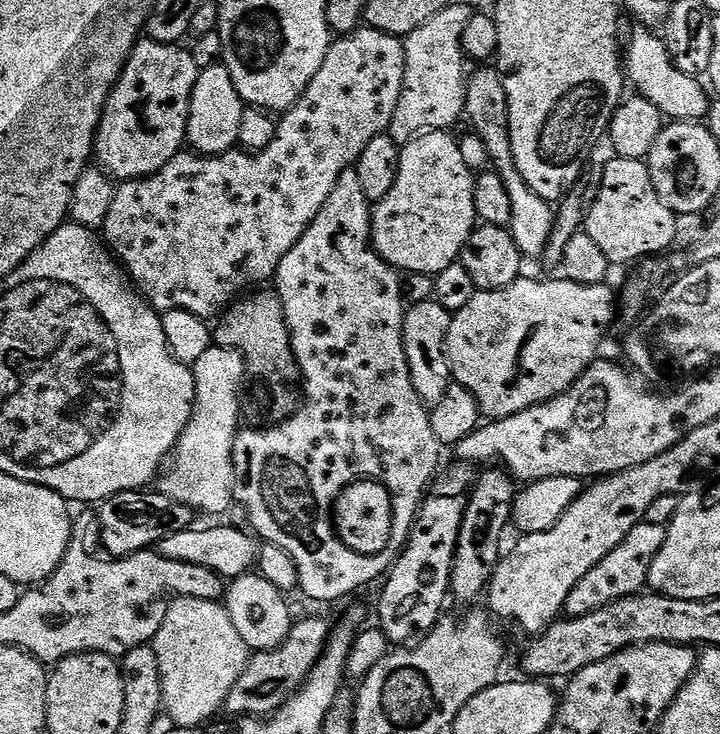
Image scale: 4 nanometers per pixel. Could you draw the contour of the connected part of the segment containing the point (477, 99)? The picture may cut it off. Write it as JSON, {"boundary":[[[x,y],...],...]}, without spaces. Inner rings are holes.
{"boundary":[[[492,66],[477,68],[480,69],[473,76],[471,73],[465,83],[463,115],[472,123],[471,131],[486,144],[491,167],[502,178],[502,182],[506,182],[506,194],[510,194],[510,210],[512,211],[510,231],[521,256],[543,257],[546,242],[550,242],[550,230],[554,226],[556,213],[549,201],[538,198],[538,194],[534,194],[534,190],[526,186],[522,174],[518,174],[518,166],[514,166],[514,150],[510,146],[508,99],[505,87],[502,86],[500,73]]]}

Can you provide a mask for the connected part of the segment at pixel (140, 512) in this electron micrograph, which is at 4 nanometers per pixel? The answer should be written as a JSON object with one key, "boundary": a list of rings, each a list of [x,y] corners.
{"boundary":[[[159,490],[120,492],[103,501],[100,508],[100,540],[109,557],[119,558],[151,549],[157,542],[178,530],[186,530],[193,523],[193,509],[163,496]]]}

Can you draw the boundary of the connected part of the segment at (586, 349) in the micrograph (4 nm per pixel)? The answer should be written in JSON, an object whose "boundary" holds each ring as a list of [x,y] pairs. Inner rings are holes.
{"boundary":[[[521,278],[502,290],[477,290],[470,303],[455,312],[446,338],[452,379],[474,394],[485,421],[510,418],[514,414],[522,414],[522,410],[530,410],[561,396],[592,365],[616,312],[612,305],[616,296],[608,287],[607,283],[586,286],[563,278]]]}

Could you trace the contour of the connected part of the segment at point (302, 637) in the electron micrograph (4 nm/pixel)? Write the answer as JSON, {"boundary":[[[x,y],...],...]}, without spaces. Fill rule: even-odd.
{"boundary":[[[312,616],[309,620],[297,619],[292,625],[290,634],[274,650],[255,653],[244,667],[244,673],[234,682],[228,695],[226,712],[232,718],[241,716],[271,716],[302,687],[310,670],[318,662],[328,641],[330,624],[320,616]]]}

